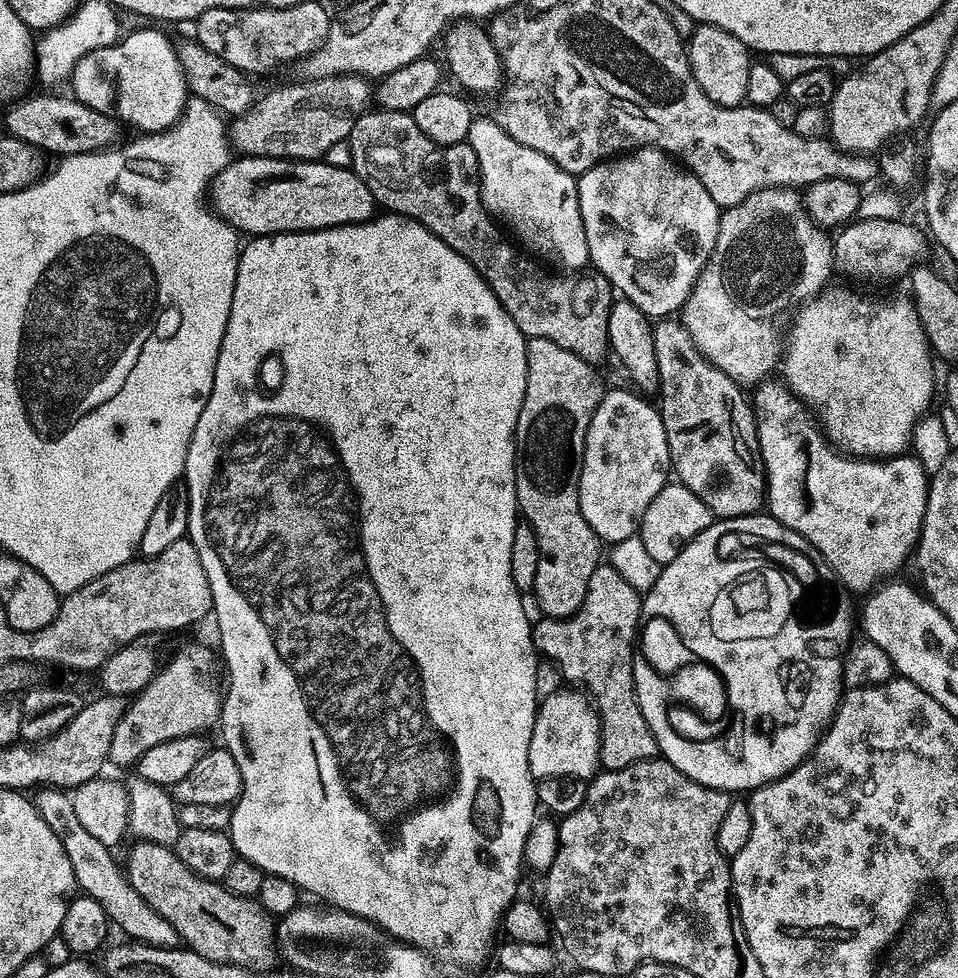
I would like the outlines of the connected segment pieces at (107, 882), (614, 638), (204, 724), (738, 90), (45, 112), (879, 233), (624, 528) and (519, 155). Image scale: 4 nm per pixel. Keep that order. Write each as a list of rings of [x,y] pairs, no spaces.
[[[40,790],[35,793],[34,803],[38,814],[58,834],[62,846],[66,850],[66,858],[70,858],[70,866],[74,870],[76,887],[81,893],[106,910],[109,921],[134,938],[133,941],[145,943],[151,947],[175,949],[180,942],[177,931],[162,918],[148,903],[134,890],[134,886],[127,878],[125,869],[116,865],[113,849],[107,848],[98,838],[92,837],[78,822],[78,814],[74,814],[74,806],[70,802],[68,792],[64,790]]]
[[[602,562],[594,574],[590,574],[590,586],[579,610],[572,616],[552,618],[544,623],[548,624],[537,623],[534,628],[534,643],[539,655],[549,656],[560,667],[561,674],[572,683],[569,685],[583,686],[598,705],[601,765],[605,769],[615,770],[639,760],[653,759],[657,755],[656,736],[636,701],[636,680],[632,677],[632,647],[636,640],[638,644],[638,629],[642,624],[642,596],[637,588],[630,586],[630,582],[626,582],[626,578],[622,578],[611,563]]]
[[[188,644],[157,671],[155,678],[137,692],[114,734],[110,746],[110,760],[116,764],[135,765],[140,756],[160,743],[183,736],[199,736],[207,728],[215,729],[220,722],[221,689],[216,689],[218,660],[204,644]]]
[[[696,24],[692,35],[687,37],[688,61],[698,86],[706,90],[706,98],[718,102],[718,106],[739,108],[746,101],[746,85],[750,79],[750,66],[754,62],[753,53],[734,34],[718,26]]]
[[[72,94],[67,96],[28,96],[25,100],[20,100],[4,116],[3,131],[9,136],[16,136],[24,142],[32,143],[42,149],[46,154],[57,152],[57,157],[73,156],[83,152],[96,152],[100,148],[111,148],[117,143],[121,125],[115,116],[94,110],[86,106],[81,100],[76,99]]]
[[[860,218],[845,225],[833,241],[833,265],[835,269],[856,280],[886,282],[902,275],[909,275],[918,260],[928,252],[929,237],[923,227],[916,227],[904,219]]]
[[[628,388],[605,391],[600,399],[586,434],[580,471],[582,518],[590,522],[596,535],[608,546],[641,531],[650,502],[669,483],[673,471],[668,435],[659,407],[639,391]]]
[[[477,115],[470,122],[466,143],[472,147],[478,158],[480,201],[489,213],[501,225],[509,224],[513,232],[511,235],[529,253],[553,260],[560,267],[557,269],[560,270],[583,269],[580,267],[589,263],[588,243],[582,222],[582,210],[578,206],[577,177],[571,172],[562,170],[562,166],[558,166],[546,154],[538,154],[538,150],[530,150],[530,146],[522,146],[522,142],[514,142],[514,138],[510,138],[510,134],[506,130],[502,130],[502,126],[498,126],[498,122],[491,115]]]

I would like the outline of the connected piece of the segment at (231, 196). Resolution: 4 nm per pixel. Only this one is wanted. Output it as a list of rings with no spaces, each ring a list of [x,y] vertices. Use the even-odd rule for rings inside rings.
[[[237,155],[231,163],[225,166],[214,181],[214,196],[216,192],[216,204],[214,200],[215,211],[223,217],[228,224],[233,224],[237,232],[247,234],[249,237],[254,236],[273,236],[274,234],[282,234],[283,232],[313,232],[314,230],[322,230],[323,228],[337,228],[343,224],[361,224],[367,220],[373,219],[377,215],[378,205],[374,194],[366,186],[366,182],[362,182],[362,178],[357,172],[353,172],[351,167],[339,168],[325,163],[323,159],[318,160],[283,160],[282,158],[270,158],[269,156],[246,156]]]

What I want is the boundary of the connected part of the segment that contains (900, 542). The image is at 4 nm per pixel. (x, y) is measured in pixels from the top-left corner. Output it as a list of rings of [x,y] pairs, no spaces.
[[[769,378],[755,385],[753,392],[756,393],[751,393],[750,403],[756,413],[758,456],[759,459],[760,456],[764,459],[762,461],[762,467],[766,473],[766,508],[771,517],[776,519],[778,523],[783,524],[785,528],[796,532],[805,541],[809,540],[807,543],[820,552],[820,555],[830,565],[832,572],[841,581],[844,579],[852,588],[864,588],[863,590],[868,590],[877,582],[884,582],[889,578],[895,577],[899,573],[896,571],[907,562],[908,555],[912,551],[914,553],[917,551],[920,542],[920,531],[924,525],[924,515],[926,514],[926,506],[928,505],[928,490],[930,487],[930,474],[926,471],[924,465],[912,454],[901,454],[887,458],[857,458],[851,454],[845,454],[843,451],[837,450],[834,447],[833,441],[826,435],[825,429],[822,427],[819,419],[813,415],[808,405],[787,384],[781,382],[779,379]]]

